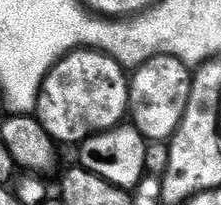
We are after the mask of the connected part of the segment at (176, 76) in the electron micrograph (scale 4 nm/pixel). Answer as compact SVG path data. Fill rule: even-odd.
M162 54L130 75L129 122L139 129L141 136L148 142L170 143L181 124L181 116L185 116L185 108L189 105L192 73L192 67L181 60Z

